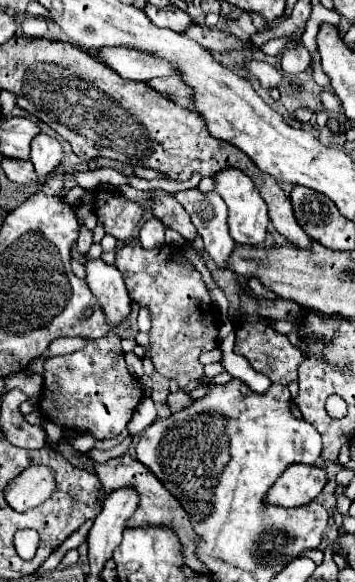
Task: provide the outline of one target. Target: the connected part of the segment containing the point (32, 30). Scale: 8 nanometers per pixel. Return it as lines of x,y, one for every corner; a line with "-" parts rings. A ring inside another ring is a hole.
28,16
23,21
23,33
25,37
43,37
47,33
47,23
43,18
34,18

